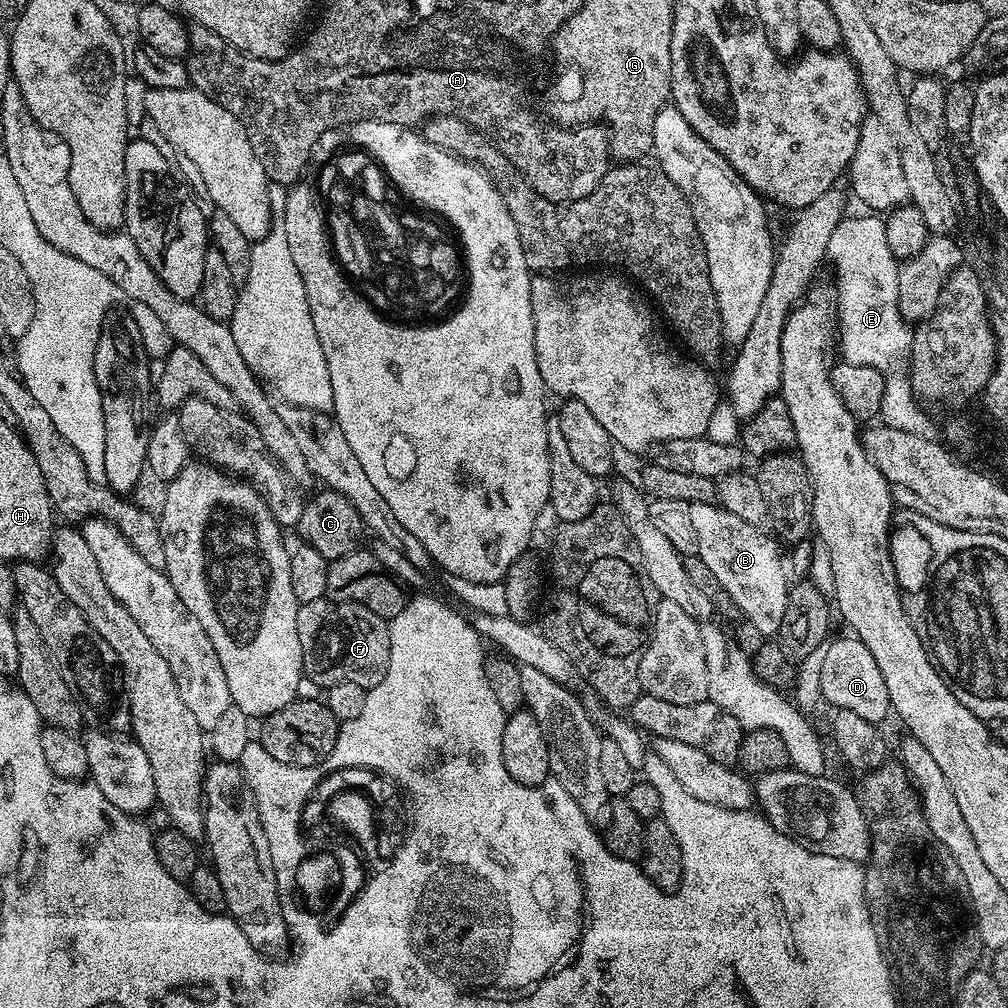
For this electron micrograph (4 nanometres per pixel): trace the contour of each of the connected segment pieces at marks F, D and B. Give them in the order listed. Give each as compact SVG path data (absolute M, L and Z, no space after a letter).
M322 599L306 602L298 607L298 642L302 642L302 662L304 676L314 683L321 684L324 690L342 682L354 682L366 689L378 686L382 678L386 678L386 670L390 666L390 634L389 621L382 619L374 610L366 610L366 606L354 604L350 600Z
M847 635L841 640L833 639L819 657L820 692L832 703L833 709L850 710L866 718L866 722L883 725L884 718L892 712L892 703L886 690L886 681L882 678L882 670L878 668L878 662L874 662L874 654L870 654L868 647L856 635Z
M693 503L690 515L694 522L694 530L698 533L698 555L702 561L706 562L707 566L710 566L715 577L730 594L736 603L739 615L743 619L748 619L761 632L761 637L775 637L784 621L788 589L790 587L790 576L786 571L786 560L785 557L784 560L780 557L781 545L765 529L750 526L750 522L742 522L742 518L738 518L738 514L730 514L726 509L720 507L719 503Z

